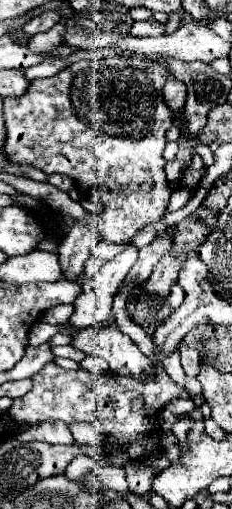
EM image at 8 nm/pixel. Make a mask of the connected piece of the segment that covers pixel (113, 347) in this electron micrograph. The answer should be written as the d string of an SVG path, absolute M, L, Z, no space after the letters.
M115 325L77 329L77 333L71 335L71 341L73 347L87 355L103 357L113 373L129 375L133 379L143 379L153 373L149 357L143 355L127 335L115 329Z

